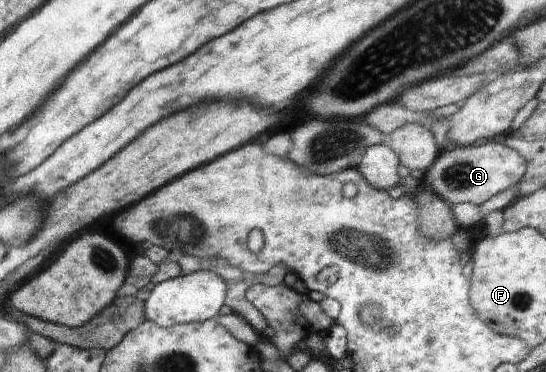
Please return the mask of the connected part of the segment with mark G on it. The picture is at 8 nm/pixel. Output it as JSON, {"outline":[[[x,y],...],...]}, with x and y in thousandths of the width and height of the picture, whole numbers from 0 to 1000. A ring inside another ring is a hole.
{"outline":[[[905,374],[874,395],[822,392],[808,403],[795,446],[778,462],[773,489],[826,554],[846,546],[879,554],[908,519],[919,519],[951,492],[965,462],[962,422],[930,395],[919,374]]]}

